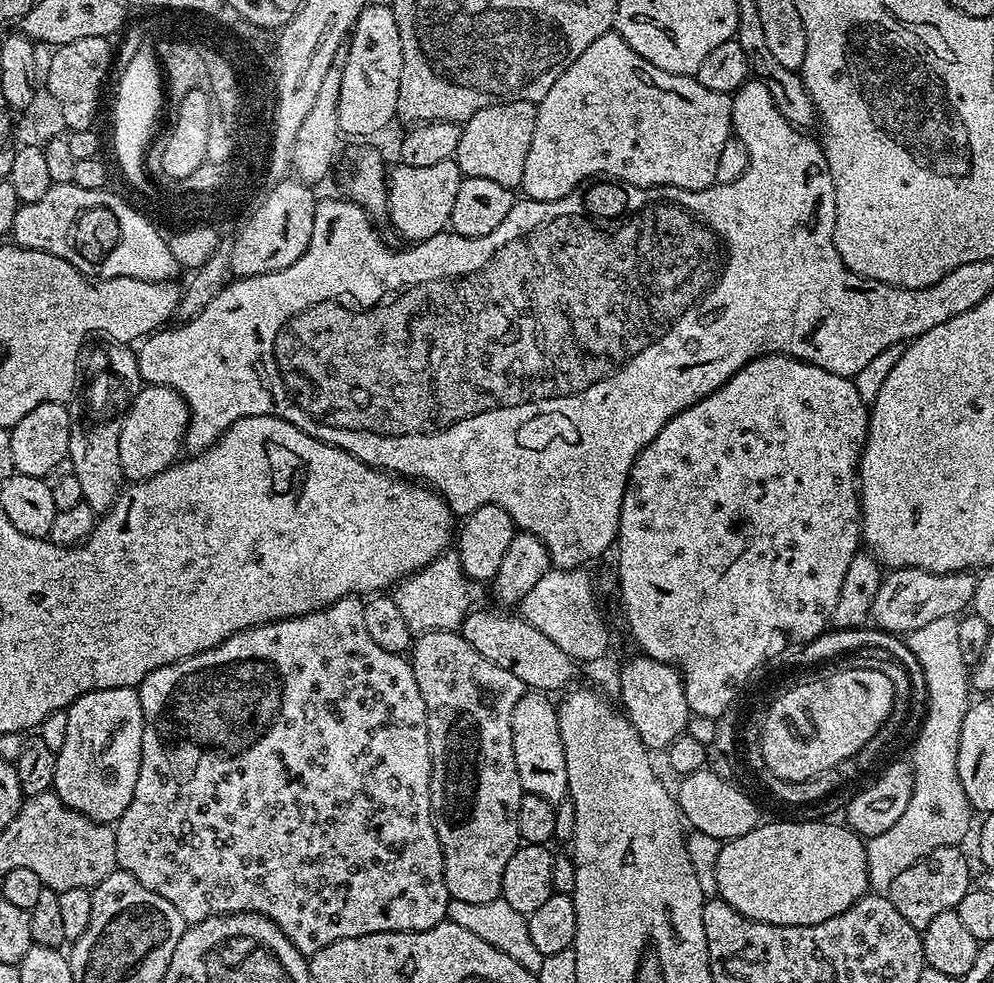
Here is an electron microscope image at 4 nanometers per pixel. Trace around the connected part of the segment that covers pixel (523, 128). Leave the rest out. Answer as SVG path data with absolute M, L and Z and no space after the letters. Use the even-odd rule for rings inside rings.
M506 100L479 108L469 120L463 121L455 161L465 177L490 178L498 186L516 190L524 183L526 154L534 142L537 105L521 100Z

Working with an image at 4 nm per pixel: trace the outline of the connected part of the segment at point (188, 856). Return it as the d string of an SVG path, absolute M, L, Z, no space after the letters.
M345 598L334 604L321 608L318 612L308 612L304 616L294 616L290 620L277 620L270 624L261 624L258 628L247 628L238 632L228 640L224 640L217 648L199 652L187 660L179 660L176 664L167 664L155 668L146 678L140 681L138 691L142 702L144 729L142 730L142 758L138 770L138 782L134 786L136 798L136 824L122 824L115 821L116 863L125 872L129 872L146 890L152 890L170 902L174 910L185 922L209 920L212 916L231 914L234 912L255 912L271 920L282 930L287 940L298 949L305 958L312 957L315 952L330 946L330 942L338 942L342 938L358 938L375 932L421 932L430 930L430 926L442 923L448 914L449 895L444 881L444 859L438 842L436 826L432 822L430 806L430 778L432 777L432 755L428 741L428 719L426 718L426 702L422 702L422 694L418 690L418 682L414 682L414 670L411 663L401 653L387 652L370 639L366 630L366 621L362 619L363 603L356 598Z

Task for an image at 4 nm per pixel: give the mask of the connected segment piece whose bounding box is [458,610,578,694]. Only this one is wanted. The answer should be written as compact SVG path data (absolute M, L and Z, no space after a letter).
M469 611L464 617L464 623L458 631L467 644L482 658L494 662L494 666L502 666L502 670L510 670L514 678L524 684L525 689L539 690L545 694L553 694L560 688L560 684L568 684L576 676L577 661L567 656L542 630L530 626L519 615L499 616L496 612Z

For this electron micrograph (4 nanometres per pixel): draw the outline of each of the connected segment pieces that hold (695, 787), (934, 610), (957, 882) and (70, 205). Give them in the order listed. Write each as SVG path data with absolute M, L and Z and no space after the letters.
M701 770L683 777L678 792L678 807L683 819L692 823L691 827L702 834L710 834L721 842L732 840L757 827L756 804L737 785L724 780L714 770Z
M897 568L881 579L870 620L881 632L907 634L937 618L959 617L971 605L975 589L976 576L971 571L924 572L920 568Z
M954 844L935 848L930 854L906 866L906 870L902 870L902 874L890 882L886 895L890 902L894 902L894 910L898 910L906 922L923 930L931 920L938 918L938 914L951 912L962 902L973 883L972 872L968 869L968 860L962 849Z
M53 184L46 198L38 198L36 204L21 204L18 218L14 218L14 226L10 233L11 239L21 248L37 248L43 252L54 254L70 266L74 266L89 278L113 280L114 278L134 278L135 280L151 280L153 282L167 281L167 276L178 272L174 254L170 254L168 241L156 236L152 228L145 224L145 213L131 208L120 196L115 196L112 190L95 192L82 190L77 184Z

